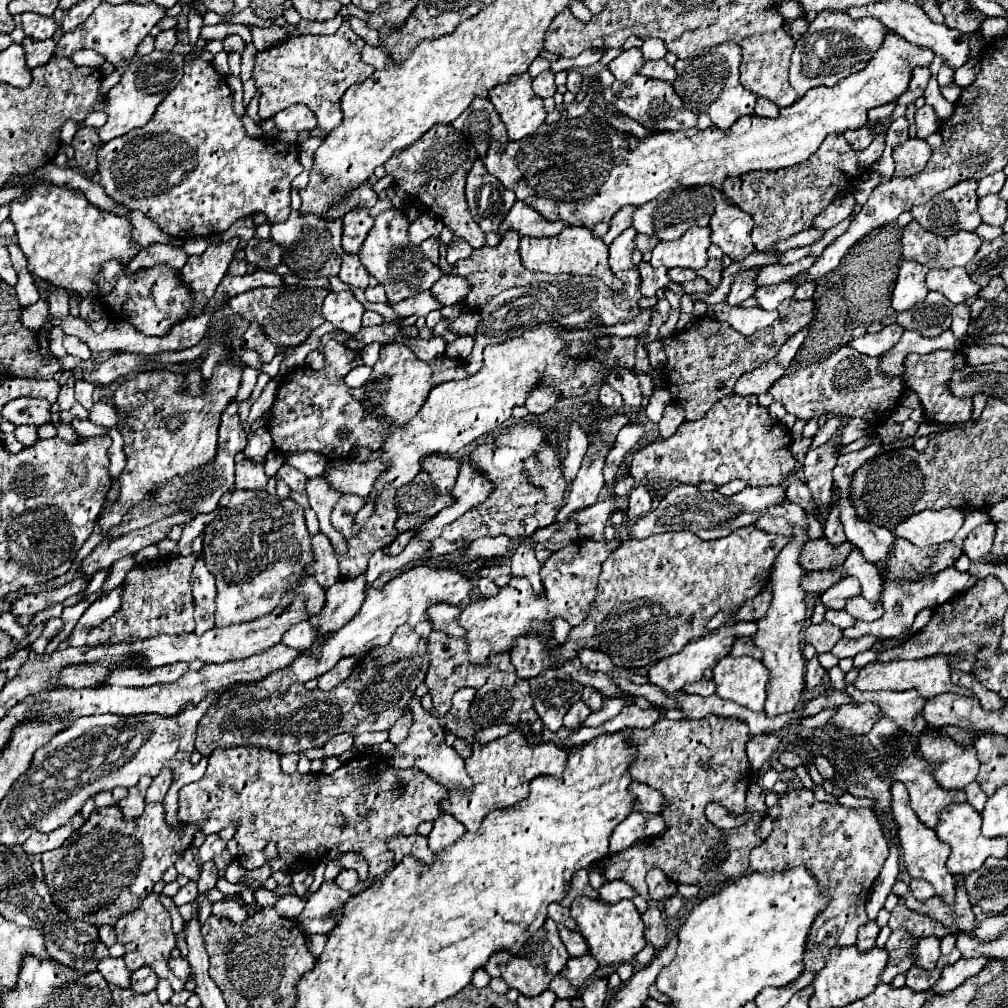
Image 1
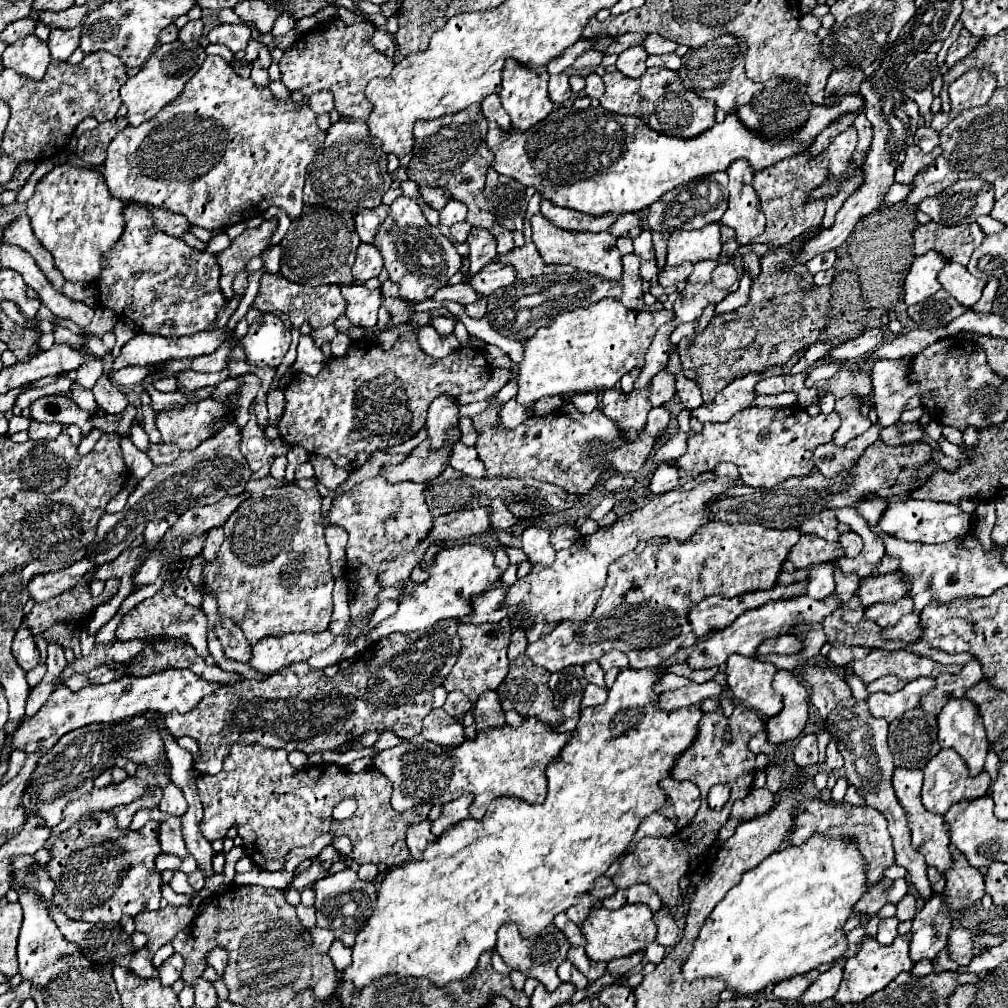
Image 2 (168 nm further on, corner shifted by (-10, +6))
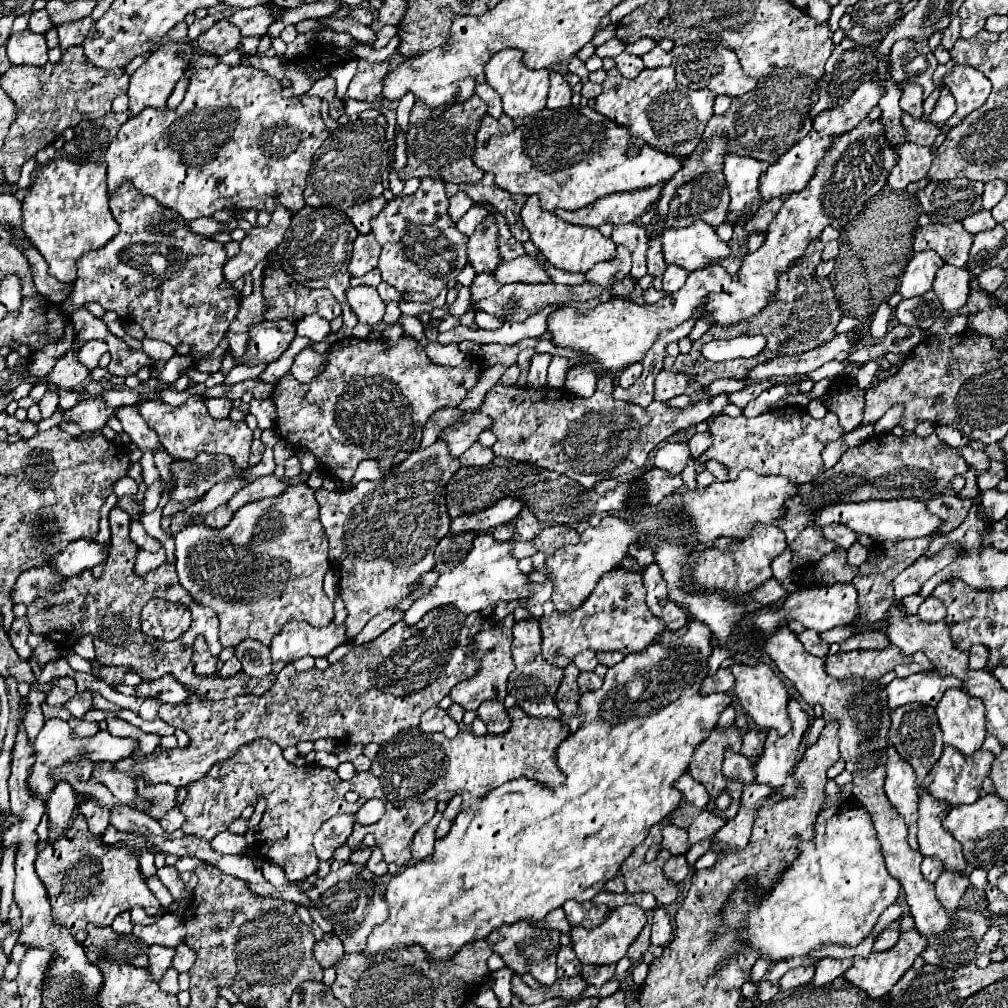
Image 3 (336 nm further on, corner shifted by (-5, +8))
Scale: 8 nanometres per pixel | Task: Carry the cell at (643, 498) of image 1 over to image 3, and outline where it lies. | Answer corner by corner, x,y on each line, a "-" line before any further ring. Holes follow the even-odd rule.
666,444
656,452
654,468
666,470
670,476
676,476
682,472
688,458
690,458
688,444

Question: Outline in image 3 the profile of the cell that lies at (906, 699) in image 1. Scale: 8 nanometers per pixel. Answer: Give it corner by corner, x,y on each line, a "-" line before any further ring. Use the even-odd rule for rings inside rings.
972,646
970,654
968,654
968,668
970,670
982,670
986,666
988,660
988,650
984,646

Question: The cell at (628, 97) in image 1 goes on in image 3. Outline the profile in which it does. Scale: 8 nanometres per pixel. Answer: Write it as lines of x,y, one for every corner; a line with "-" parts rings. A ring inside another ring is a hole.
612,68
602,82
602,94
598,96
598,106
594,108
616,124
628,124
632,154
636,154
642,144
650,144
660,152
690,156
702,140
704,128
714,114
714,98
716,96
708,90
680,88
680,84
674,80
674,68
644,68
640,76
632,80
624,78
620,72
616,72
616,68

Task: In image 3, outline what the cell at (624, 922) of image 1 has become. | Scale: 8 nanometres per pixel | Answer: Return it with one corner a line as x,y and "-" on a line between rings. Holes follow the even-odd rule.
636,904
622,906
622,908
616,908
616,910
610,910
604,924
596,926
592,930
580,928
580,926
572,928
572,932
570,932
572,948
574,948
574,952
576,952
576,956
580,958
582,964
614,964
626,954
628,946
642,932
644,924
646,924
646,912
640,906
636,906

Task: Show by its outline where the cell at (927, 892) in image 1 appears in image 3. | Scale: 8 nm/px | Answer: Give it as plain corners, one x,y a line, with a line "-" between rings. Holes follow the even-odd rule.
924,858
924,862
922,862
922,876
928,882
934,884
942,872
944,872
944,866
942,866
940,860
936,860
936,858

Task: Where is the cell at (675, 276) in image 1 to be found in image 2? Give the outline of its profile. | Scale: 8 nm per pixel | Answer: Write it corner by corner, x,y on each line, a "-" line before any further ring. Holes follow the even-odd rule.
683,262
683,264
679,264
679,266
669,266
669,264
667,264
667,266
663,266
661,272
659,272
659,284
661,284
663,288
675,286
675,284
687,280
687,276
691,274
691,270
693,270
693,264
689,264
689,262

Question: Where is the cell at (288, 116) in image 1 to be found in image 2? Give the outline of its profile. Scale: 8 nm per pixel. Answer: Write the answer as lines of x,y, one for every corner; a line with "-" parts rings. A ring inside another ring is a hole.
329,90
315,92
315,94
309,98
309,106
311,106
313,112
317,112
317,114
331,112
331,110
333,110
333,94
331,94

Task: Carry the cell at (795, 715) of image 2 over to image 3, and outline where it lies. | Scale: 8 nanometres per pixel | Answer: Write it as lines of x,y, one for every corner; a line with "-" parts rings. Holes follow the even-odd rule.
794,698
788,702
788,718
792,722
790,732
786,736
778,736
776,732
768,730
764,754
756,762
756,782
776,788
776,792
784,798
796,790
796,782
790,778
790,772
800,760
798,744
808,728
808,714

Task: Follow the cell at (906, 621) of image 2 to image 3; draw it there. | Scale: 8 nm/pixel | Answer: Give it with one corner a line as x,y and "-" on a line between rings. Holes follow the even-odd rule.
930,596
920,604
916,618
922,620
922,622
940,622
944,618
944,614
946,614
946,610
944,610
942,602
936,600
934,596

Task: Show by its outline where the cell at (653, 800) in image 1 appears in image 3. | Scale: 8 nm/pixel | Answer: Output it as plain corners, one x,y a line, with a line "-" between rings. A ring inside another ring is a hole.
688,774
680,776
674,782
674,788
678,788
682,792
684,800
688,804
696,806
696,808
704,808
708,804
708,792
706,792
706,788
700,782
696,782
692,776
688,776

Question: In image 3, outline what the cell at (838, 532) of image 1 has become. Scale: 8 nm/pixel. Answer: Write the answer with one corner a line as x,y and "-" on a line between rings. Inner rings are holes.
858,542
858,544
852,544
852,548
848,548
846,554
848,554
848,564
860,566
868,558
868,548

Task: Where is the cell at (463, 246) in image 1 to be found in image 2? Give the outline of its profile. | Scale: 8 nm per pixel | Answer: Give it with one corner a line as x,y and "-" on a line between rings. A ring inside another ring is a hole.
473,228
469,238
467,238
469,246
471,246
471,254
469,254
469,262
471,262
471,274
477,274
483,270
483,266
491,264
497,256
497,240
495,236
485,230
485,228

